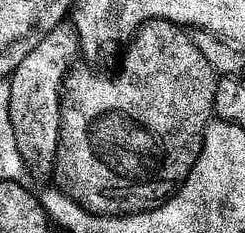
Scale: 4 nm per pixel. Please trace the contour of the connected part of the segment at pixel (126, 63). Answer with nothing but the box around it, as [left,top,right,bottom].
[55,18,217,216]

